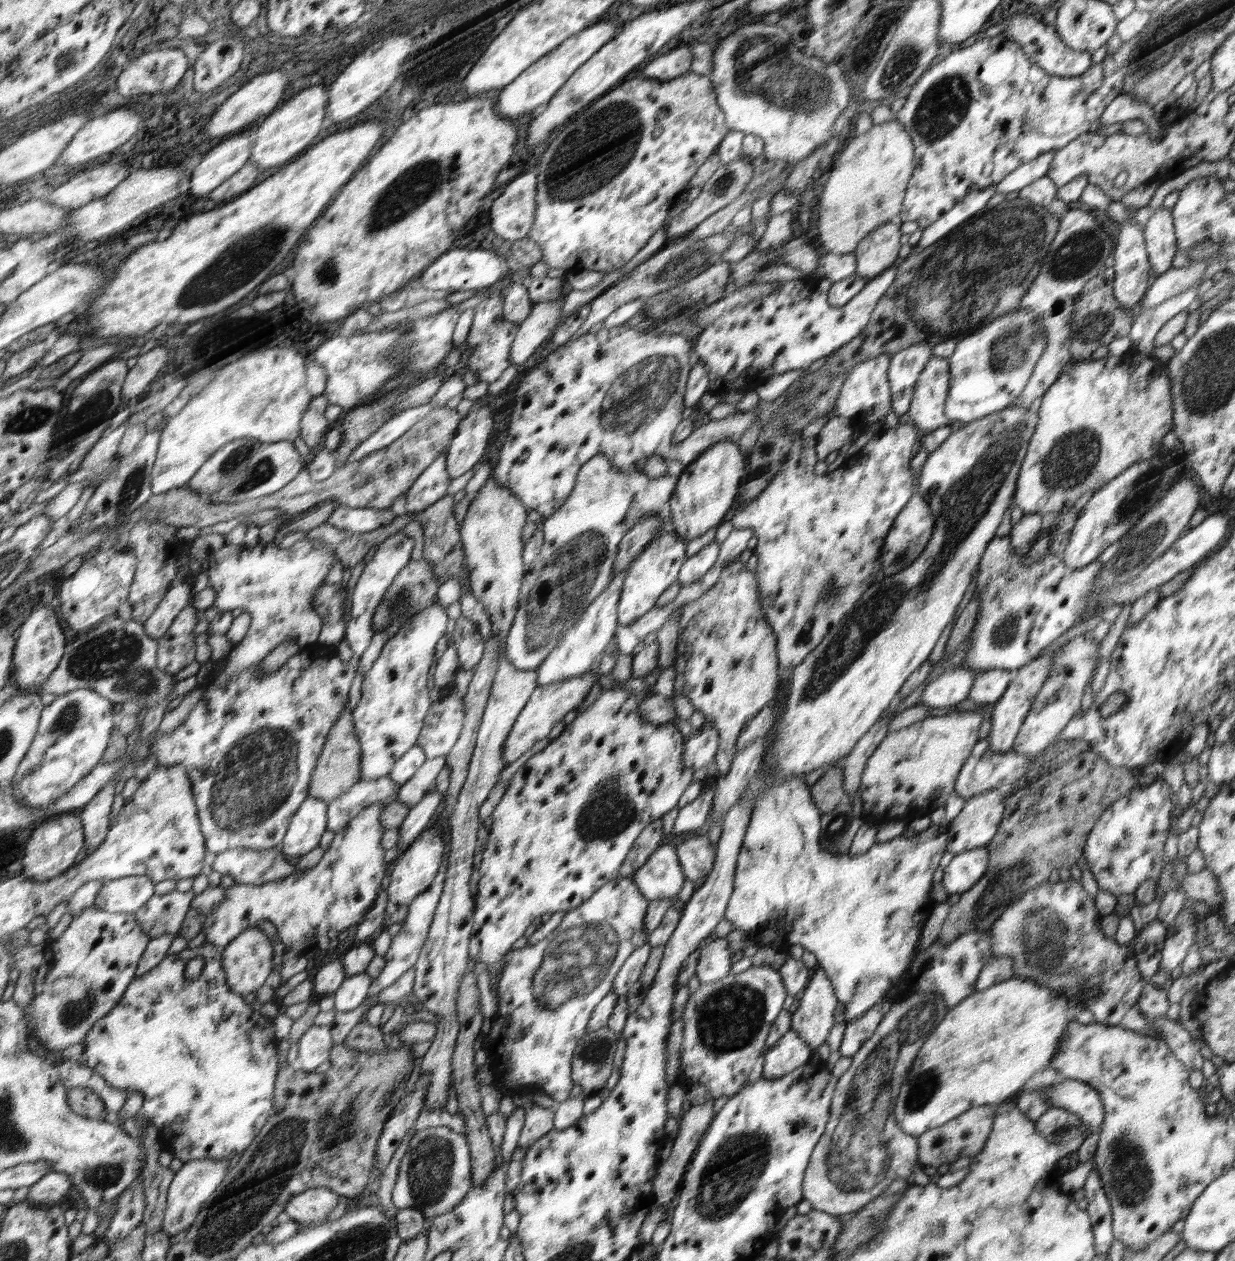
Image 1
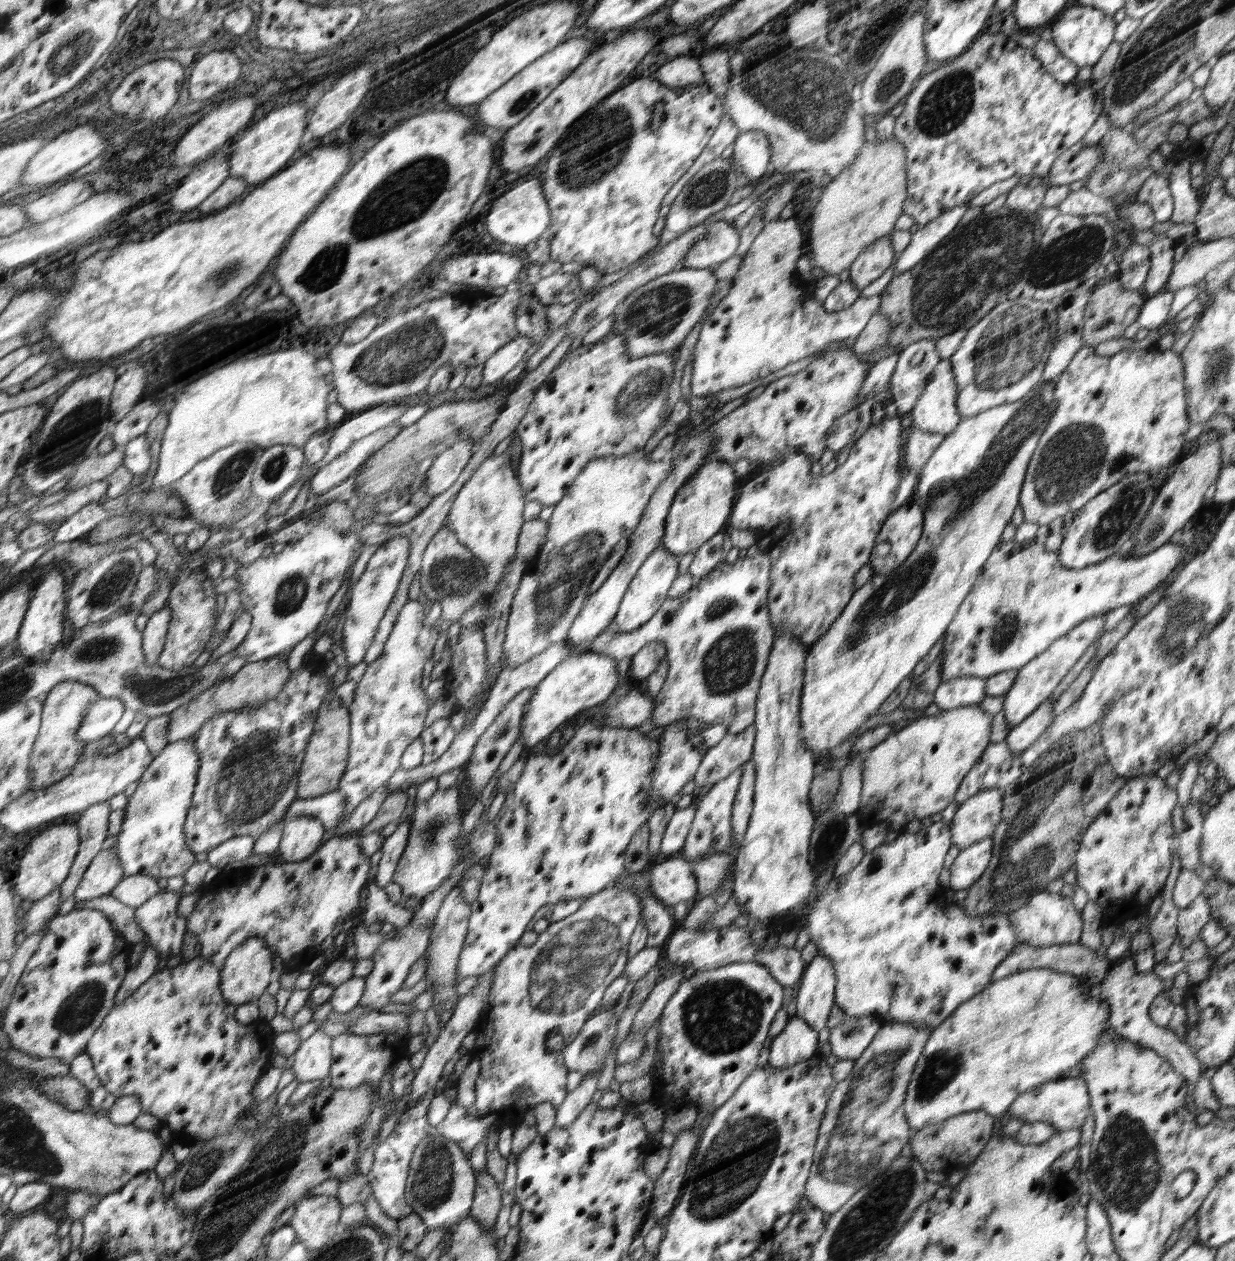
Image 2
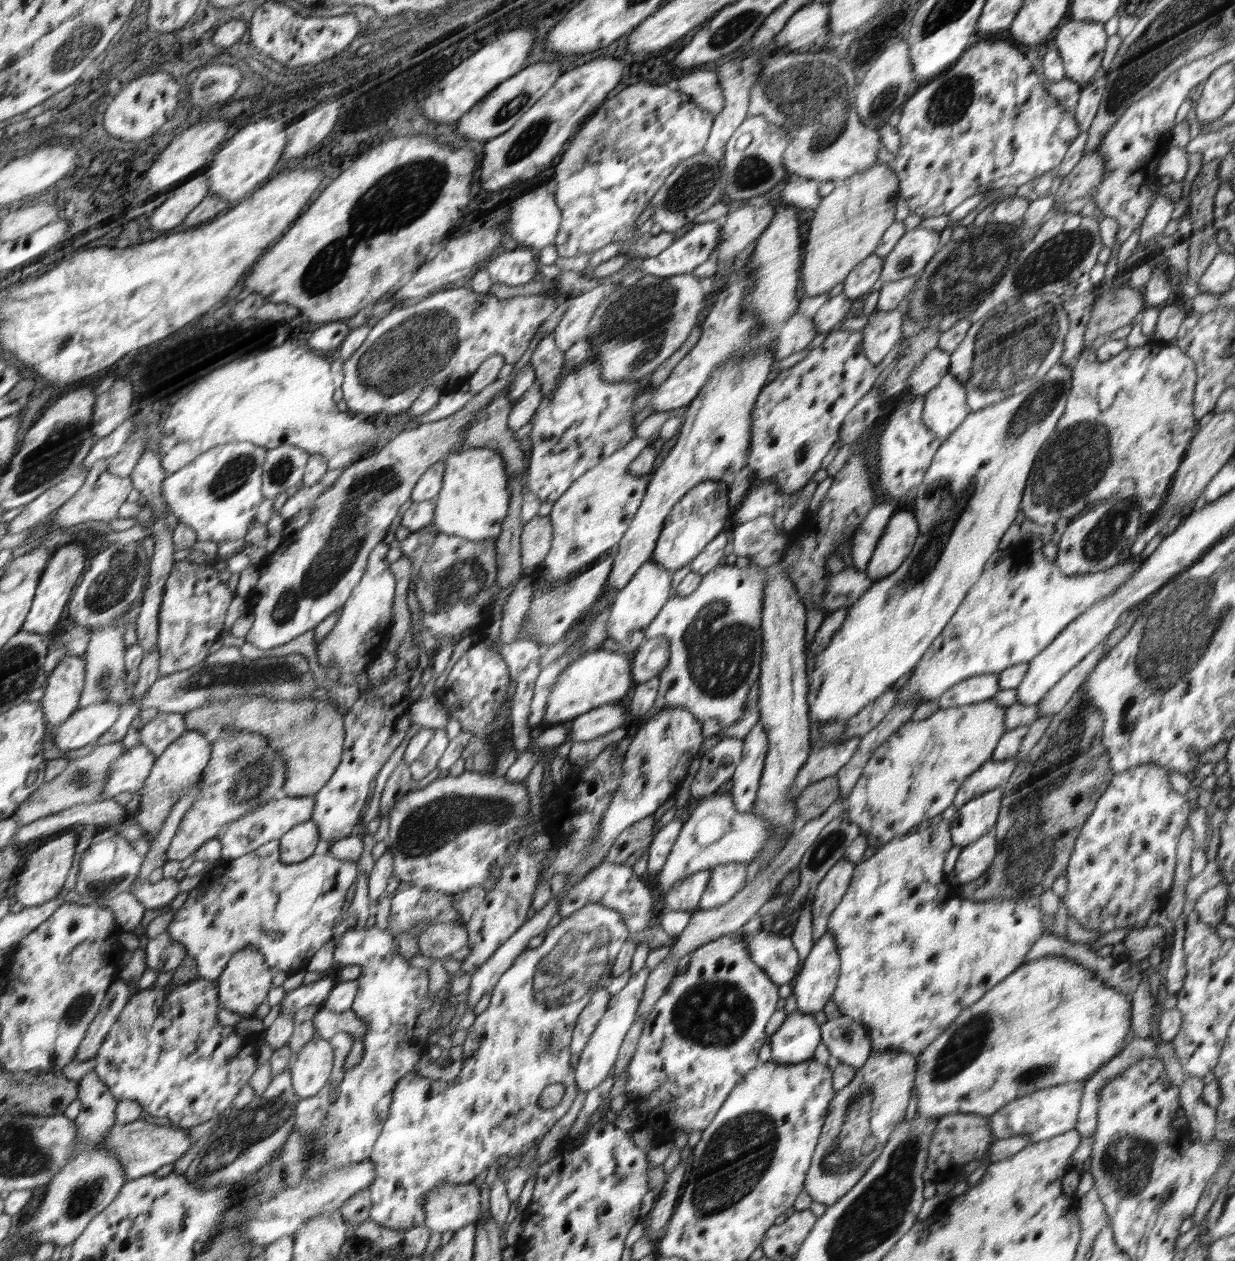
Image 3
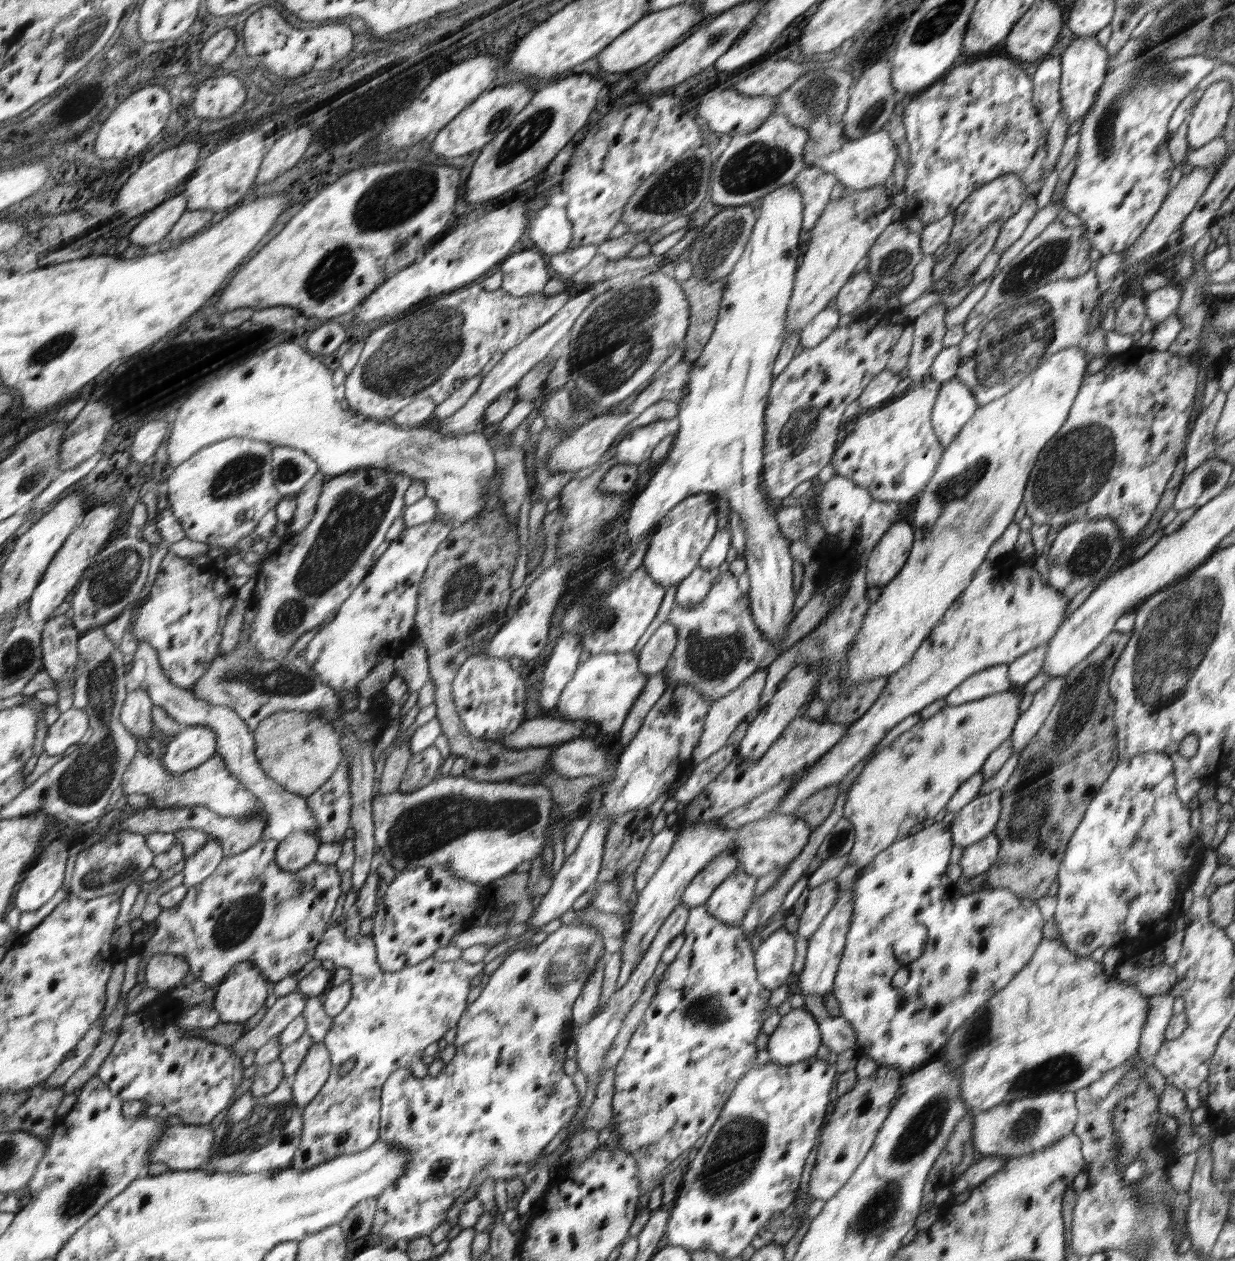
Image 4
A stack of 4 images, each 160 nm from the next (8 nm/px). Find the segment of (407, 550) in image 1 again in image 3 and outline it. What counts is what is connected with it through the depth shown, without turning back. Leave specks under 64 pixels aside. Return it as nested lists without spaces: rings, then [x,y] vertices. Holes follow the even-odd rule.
[[[385,539],[372,549],[367,572],[359,584],[355,586],[350,601],[335,616],[337,621],[332,631],[317,645],[318,664],[326,667],[327,673],[331,663],[333,666],[338,666],[338,670],[342,674],[358,674],[360,670],[366,670],[373,660],[364,660],[364,656],[374,652],[379,646],[382,628],[390,628],[390,614],[392,614],[396,580],[390,571],[390,563],[384,559],[389,545],[390,540]]]

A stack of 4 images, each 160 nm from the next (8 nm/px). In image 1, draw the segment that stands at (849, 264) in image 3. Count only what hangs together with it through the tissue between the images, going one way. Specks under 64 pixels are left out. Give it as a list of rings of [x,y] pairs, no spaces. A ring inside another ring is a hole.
[[[896,119],[873,124],[861,136],[847,140],[836,156],[821,196],[818,240],[822,252],[848,254],[880,225],[886,225],[903,206],[915,170],[915,143]]]

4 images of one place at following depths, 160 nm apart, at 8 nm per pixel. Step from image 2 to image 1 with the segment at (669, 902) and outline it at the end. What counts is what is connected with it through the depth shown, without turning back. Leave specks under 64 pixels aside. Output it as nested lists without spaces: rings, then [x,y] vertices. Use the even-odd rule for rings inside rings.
[[[670,844],[659,846],[646,864],[635,872],[632,880],[649,902],[676,898],[682,893],[686,881],[678,850]]]

